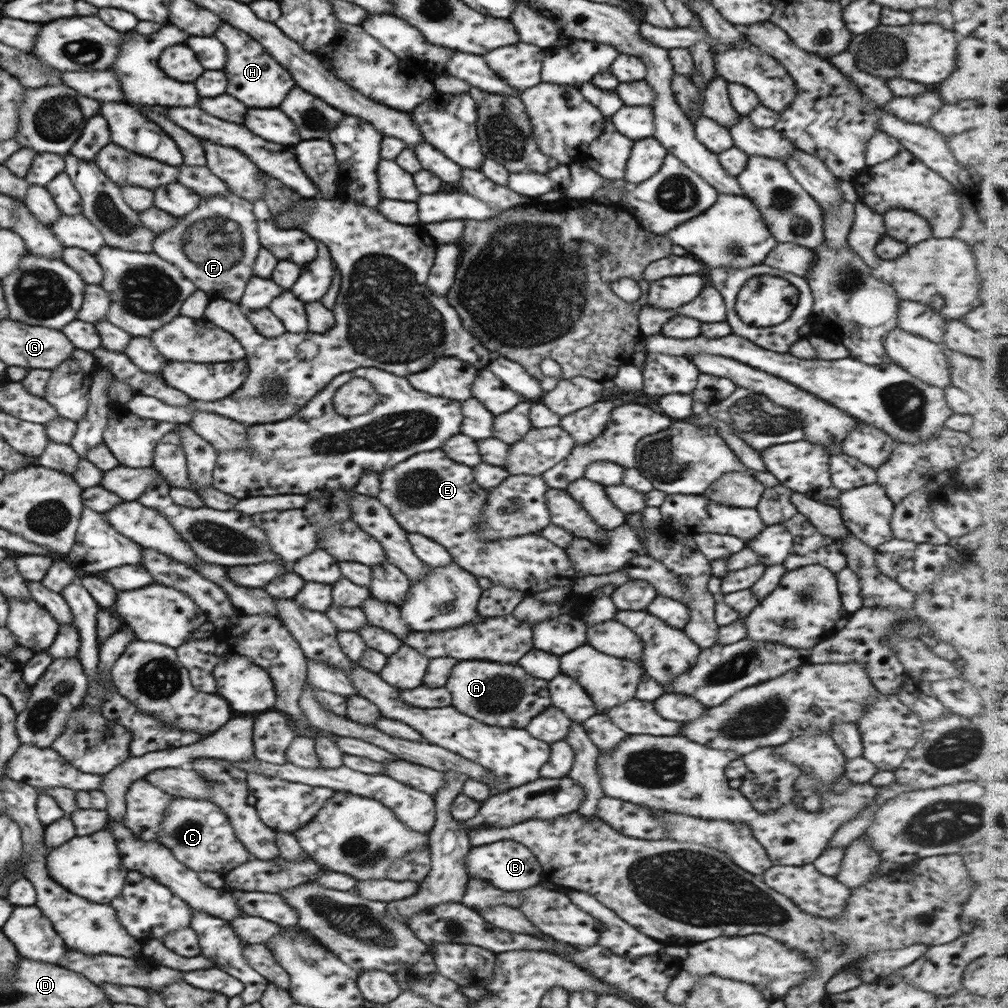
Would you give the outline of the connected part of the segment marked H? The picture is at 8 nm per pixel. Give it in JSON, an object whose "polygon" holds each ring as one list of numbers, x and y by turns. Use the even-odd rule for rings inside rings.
{"polygon":[[222,24,213,34,227,48,228,62,224,72,228,76,228,94,246,104,248,108,276,108,286,98,286,94,295,87,289,70,282,66,266,49,242,30]]}

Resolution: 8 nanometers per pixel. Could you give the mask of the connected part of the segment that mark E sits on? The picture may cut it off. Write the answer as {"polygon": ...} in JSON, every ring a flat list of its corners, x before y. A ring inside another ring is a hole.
{"polygon":[[441,448,409,456,401,463,381,472,379,479,380,488,377,499,388,508,398,524,408,533,418,533,441,544,448,550,454,563,476,578,488,578,492,585,502,585,520,590,525,594,536,594,552,587,572,587,576,578,580,577,580,573,569,561,565,549,546,540,538,533,511,536,496,541,482,540,477,524,481,521,487,491,475,481,472,467,454,462]]}

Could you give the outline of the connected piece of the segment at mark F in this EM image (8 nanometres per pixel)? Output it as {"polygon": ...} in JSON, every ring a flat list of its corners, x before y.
{"polygon":[[232,191,223,195,202,197,194,210,177,217,177,223,172,228,156,234,152,244,153,252,160,258,175,264,188,280,209,296,239,304,246,283,252,278,253,266,262,248,258,235,258,223,253,213,253,203]]}

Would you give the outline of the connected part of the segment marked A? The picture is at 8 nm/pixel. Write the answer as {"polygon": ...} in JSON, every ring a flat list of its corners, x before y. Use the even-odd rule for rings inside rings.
{"polygon":[[487,660,460,661,451,668,445,687,451,694,453,708,488,726,524,729,538,714,552,707,548,690,549,681,529,675,518,663,502,664]]}

